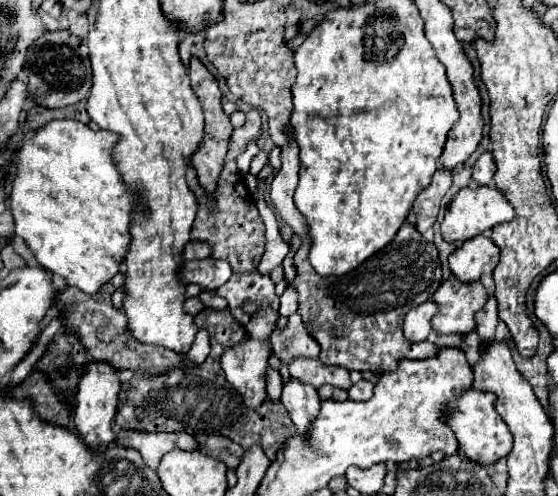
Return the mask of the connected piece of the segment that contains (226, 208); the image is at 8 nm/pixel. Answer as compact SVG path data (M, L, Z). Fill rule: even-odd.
M251 109L247 113L247 123L241 129L233 131L231 145L229 145L229 151L227 151L227 157L225 157L225 167L221 171L217 193L215 193L217 211L209 211L211 201L203 195L203 189L199 189L195 169L187 171L187 183L191 185L191 189L195 189L195 195L197 195L197 201L199 201L197 219L195 219L195 225L191 229L191 241L209 243L211 249L213 249L213 257L215 259L225 259L233 267L235 273L255 269L255 259L259 263L261 255L265 253L265 225L263 225L263 219L259 217L257 205L251 199L247 187L245 187L245 181L241 185L241 175L239 175L237 165L235 165L235 157L247 149L249 141L257 141L259 137L261 137L261 113L257 109Z

